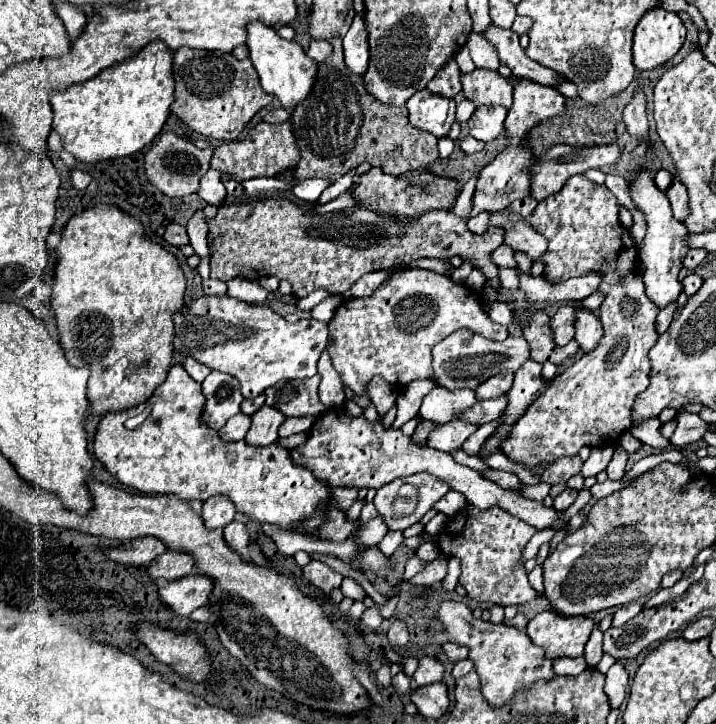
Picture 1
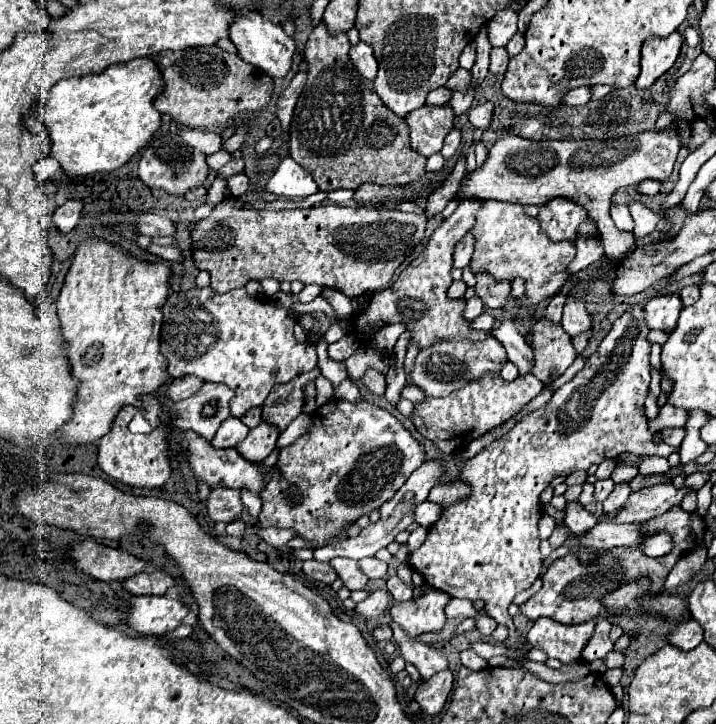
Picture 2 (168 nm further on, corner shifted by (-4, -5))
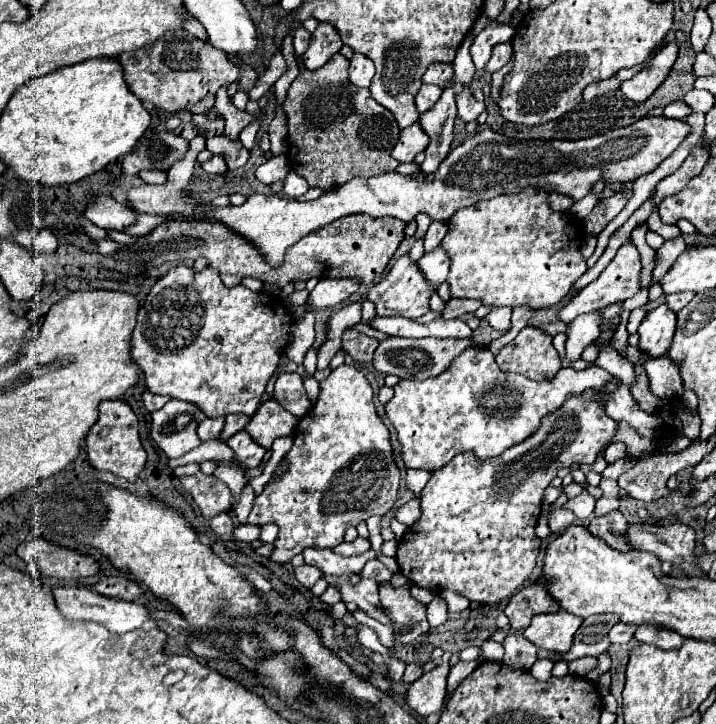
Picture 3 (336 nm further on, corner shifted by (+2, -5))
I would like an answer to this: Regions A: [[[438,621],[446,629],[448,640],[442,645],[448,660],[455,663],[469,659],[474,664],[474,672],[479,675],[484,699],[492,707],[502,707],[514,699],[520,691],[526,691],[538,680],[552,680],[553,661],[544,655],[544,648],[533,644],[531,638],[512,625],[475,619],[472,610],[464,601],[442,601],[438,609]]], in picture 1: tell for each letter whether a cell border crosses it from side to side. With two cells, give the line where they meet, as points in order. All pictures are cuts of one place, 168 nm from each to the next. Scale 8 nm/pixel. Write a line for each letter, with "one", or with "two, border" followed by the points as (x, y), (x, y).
A: two, border (449, 641), (464, 644), (469, 649), (468, 657)

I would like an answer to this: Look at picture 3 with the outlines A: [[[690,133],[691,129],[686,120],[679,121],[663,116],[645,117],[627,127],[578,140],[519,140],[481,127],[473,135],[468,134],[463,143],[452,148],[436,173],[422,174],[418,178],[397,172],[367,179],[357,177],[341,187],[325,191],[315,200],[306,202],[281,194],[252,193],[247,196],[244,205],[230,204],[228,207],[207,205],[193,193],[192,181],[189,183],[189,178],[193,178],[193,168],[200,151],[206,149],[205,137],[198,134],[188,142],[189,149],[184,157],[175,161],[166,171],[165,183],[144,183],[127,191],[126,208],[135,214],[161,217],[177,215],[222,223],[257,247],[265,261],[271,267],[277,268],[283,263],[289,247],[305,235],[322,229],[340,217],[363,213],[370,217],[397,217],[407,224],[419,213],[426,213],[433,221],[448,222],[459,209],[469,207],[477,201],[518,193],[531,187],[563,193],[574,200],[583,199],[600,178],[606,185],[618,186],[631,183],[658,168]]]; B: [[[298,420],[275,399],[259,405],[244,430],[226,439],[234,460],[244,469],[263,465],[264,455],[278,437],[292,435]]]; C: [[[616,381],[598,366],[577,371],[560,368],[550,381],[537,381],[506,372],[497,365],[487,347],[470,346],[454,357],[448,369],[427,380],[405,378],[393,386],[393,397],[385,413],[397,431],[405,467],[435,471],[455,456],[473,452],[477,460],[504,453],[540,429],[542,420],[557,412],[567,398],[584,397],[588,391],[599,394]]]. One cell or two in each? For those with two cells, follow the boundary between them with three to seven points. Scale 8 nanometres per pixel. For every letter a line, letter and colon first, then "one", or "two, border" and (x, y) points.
A: one
B: two, border (244, 429), (255, 441), (266, 451)
C: one

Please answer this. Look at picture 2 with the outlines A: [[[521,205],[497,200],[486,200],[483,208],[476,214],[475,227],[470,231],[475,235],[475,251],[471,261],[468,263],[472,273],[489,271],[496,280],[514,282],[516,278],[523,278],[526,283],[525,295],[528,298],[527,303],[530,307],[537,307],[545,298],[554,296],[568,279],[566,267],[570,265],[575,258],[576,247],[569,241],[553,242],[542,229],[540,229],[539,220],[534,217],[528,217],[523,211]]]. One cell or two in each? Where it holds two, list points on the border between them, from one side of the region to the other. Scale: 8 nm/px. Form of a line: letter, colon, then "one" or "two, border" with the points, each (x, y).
A: one

